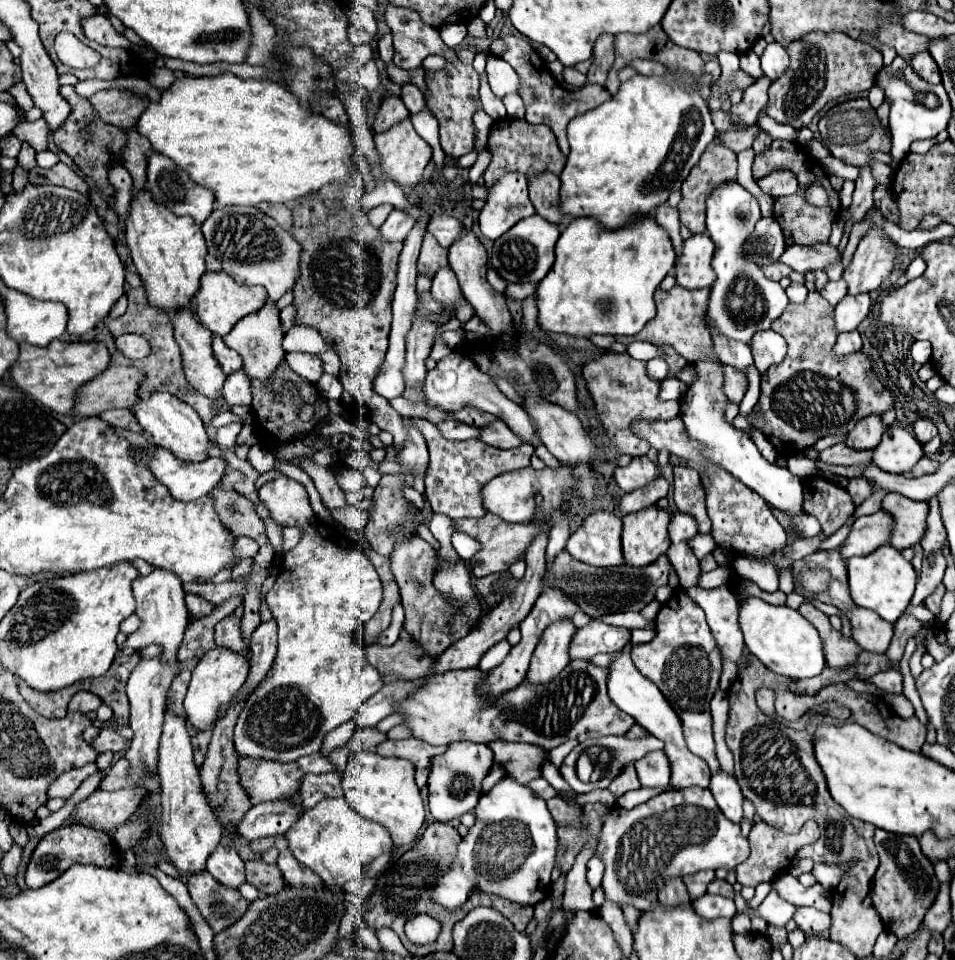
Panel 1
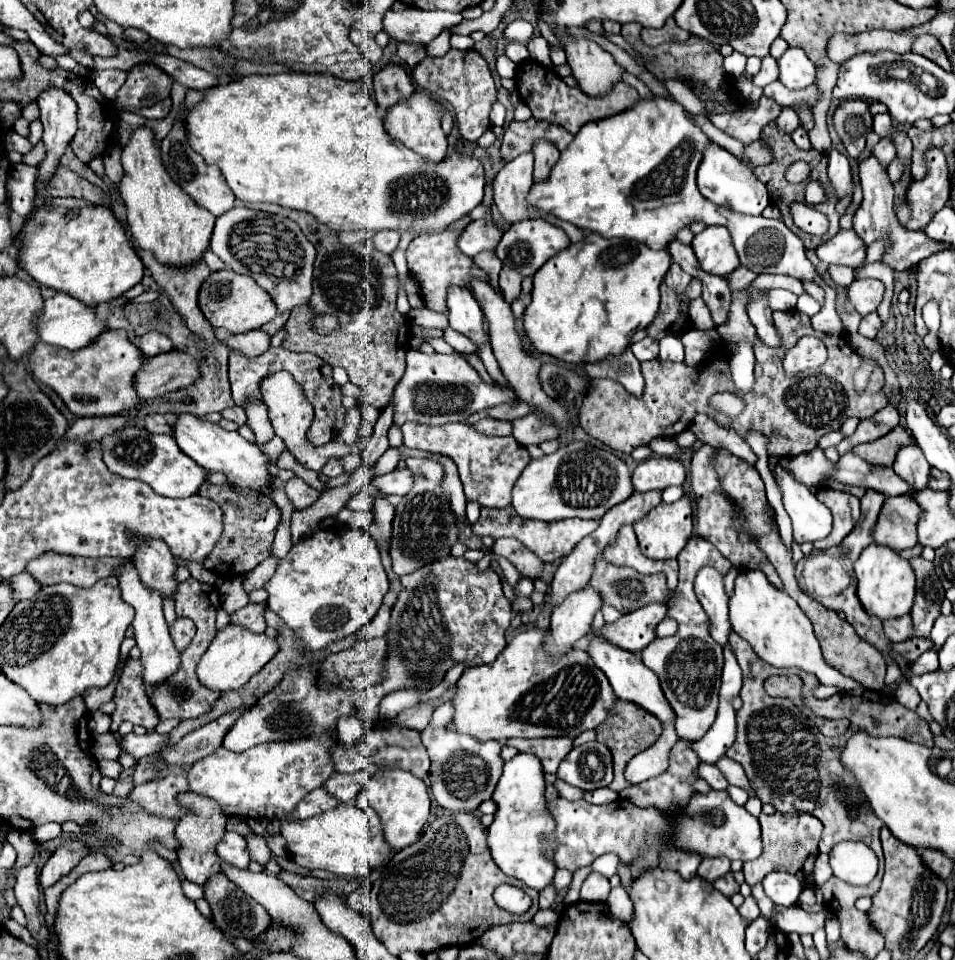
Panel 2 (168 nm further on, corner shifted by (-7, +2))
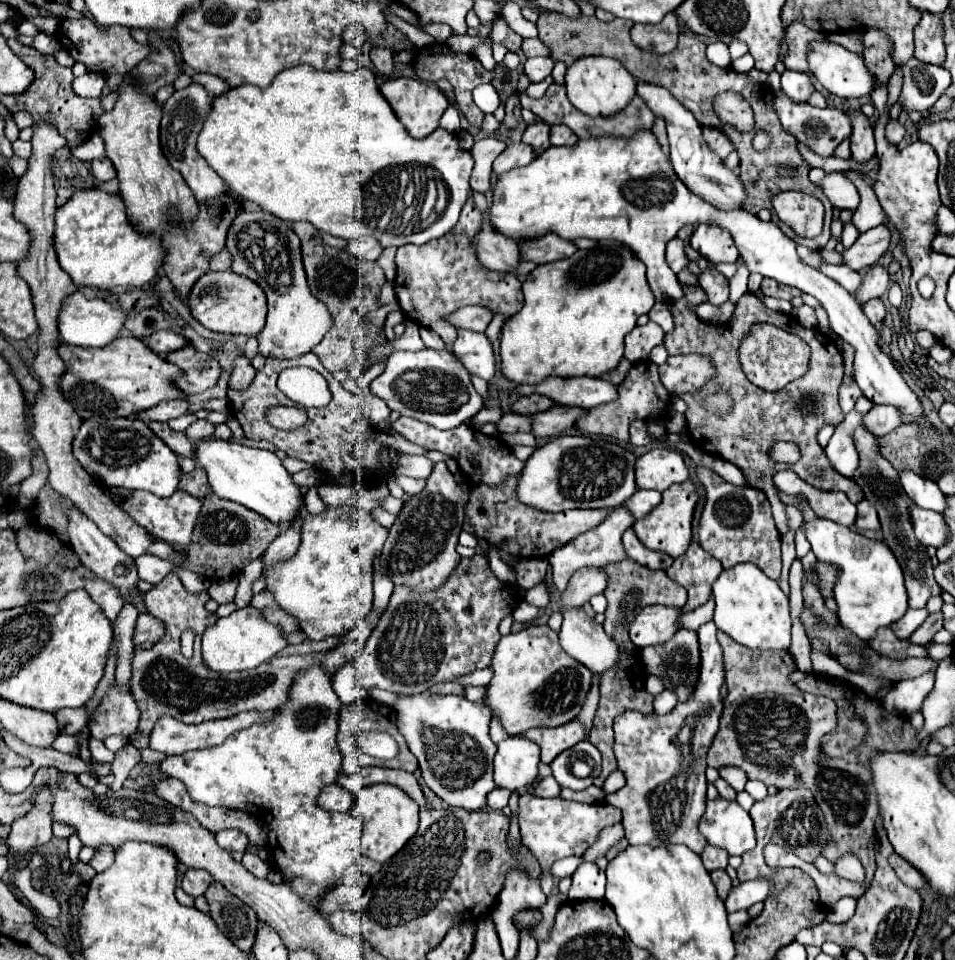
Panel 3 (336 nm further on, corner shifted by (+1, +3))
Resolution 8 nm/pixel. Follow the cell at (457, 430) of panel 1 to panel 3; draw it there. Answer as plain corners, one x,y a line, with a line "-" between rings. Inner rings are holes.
515,412
503,414
497,422
499,432
531,432
531,416
521,416

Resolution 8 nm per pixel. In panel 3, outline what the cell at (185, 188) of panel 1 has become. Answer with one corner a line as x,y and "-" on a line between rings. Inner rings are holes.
191,82
187,88
177,90
163,104
163,120
161,120
163,154
167,156
169,164
175,166
183,174
185,182
189,184
189,188
193,190
197,200
211,200
211,198
219,196
219,192
225,190
223,178
205,162
205,158
195,148
197,136
199,136
199,132
203,128
203,122
205,122
207,114
211,112
211,104
213,104
213,96
197,82

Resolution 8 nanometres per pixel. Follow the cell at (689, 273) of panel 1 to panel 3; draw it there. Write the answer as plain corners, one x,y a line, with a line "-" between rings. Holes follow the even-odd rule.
699,224
691,234
691,248
709,258
713,264
719,262
737,262
739,250
733,242
733,236
721,226

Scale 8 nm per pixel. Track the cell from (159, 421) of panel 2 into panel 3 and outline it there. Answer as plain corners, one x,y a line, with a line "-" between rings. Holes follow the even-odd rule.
151,422
149,428
179,456
187,456
187,458
195,458
195,442
191,442
183,432
175,432
169,428
169,424
161,424
161,422

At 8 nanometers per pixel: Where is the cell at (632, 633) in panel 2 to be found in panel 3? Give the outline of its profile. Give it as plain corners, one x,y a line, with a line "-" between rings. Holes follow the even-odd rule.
647,606
629,626
629,636
637,648
665,644
681,628
681,608
675,606

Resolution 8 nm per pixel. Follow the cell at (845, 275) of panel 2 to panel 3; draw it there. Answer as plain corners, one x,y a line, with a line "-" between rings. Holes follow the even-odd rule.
797,246
797,254
799,254
799,258
801,258
805,264
809,264
809,266
813,266
813,268
817,268
817,266
823,264
823,258
821,258
821,254
819,254
817,250
809,250
809,248
805,248
805,246

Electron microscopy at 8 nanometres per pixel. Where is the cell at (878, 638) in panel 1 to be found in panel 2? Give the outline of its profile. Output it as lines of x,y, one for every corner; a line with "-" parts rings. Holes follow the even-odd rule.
895,617
895,619
885,619
883,621
883,633
889,641
907,641
911,637
911,617

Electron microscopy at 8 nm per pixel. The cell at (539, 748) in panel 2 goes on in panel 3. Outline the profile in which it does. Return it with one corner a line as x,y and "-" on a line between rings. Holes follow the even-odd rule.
575,718
555,728
531,728
525,738
541,746
541,762
551,764
563,750
575,746
585,738
585,726

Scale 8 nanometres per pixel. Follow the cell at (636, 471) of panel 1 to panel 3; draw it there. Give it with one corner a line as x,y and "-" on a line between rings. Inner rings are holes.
653,448
647,454
637,458
635,464
637,488
649,490
667,490
675,482
685,482
689,470
683,462
683,456
671,448

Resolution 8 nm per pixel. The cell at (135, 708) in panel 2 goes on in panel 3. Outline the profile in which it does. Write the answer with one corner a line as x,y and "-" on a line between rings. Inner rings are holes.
117,684
111,686
111,692
107,694
107,700
97,707
95,714
88,722
93,738
105,740
111,734
131,736
133,730
139,724
139,708
129,692
123,692
117,688

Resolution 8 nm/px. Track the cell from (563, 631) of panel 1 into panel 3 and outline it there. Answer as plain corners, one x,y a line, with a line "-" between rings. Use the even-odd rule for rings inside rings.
581,568
577,570
569,584
567,590
561,596
561,608
567,606
583,606
589,602
593,594
601,594
607,588
607,572
603,568

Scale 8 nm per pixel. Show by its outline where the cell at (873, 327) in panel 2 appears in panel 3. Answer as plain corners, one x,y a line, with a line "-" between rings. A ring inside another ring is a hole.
873,298
873,300
869,300
869,302
865,302
865,304
863,304
863,312
865,312
865,314
867,314
867,318
871,320
871,324
877,324
877,322
881,322
881,320
885,318
887,308
885,308
883,300

